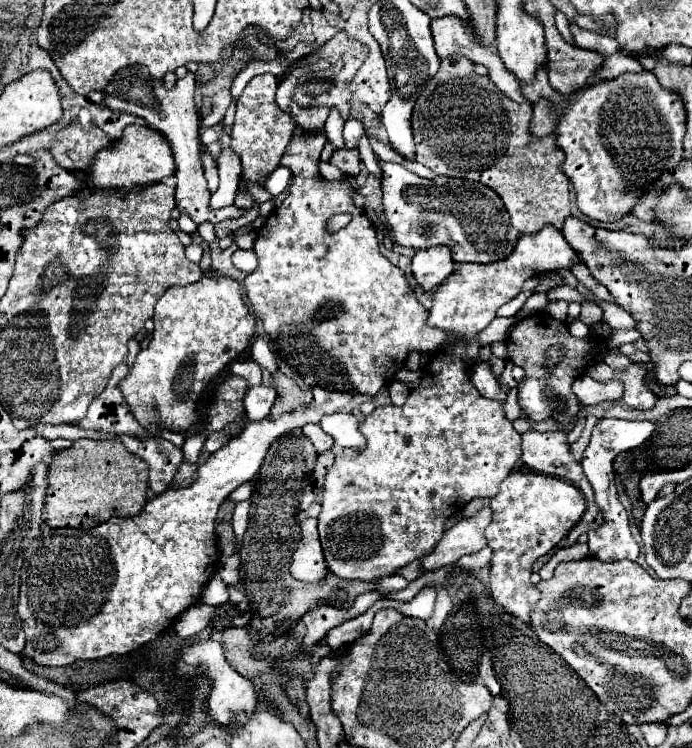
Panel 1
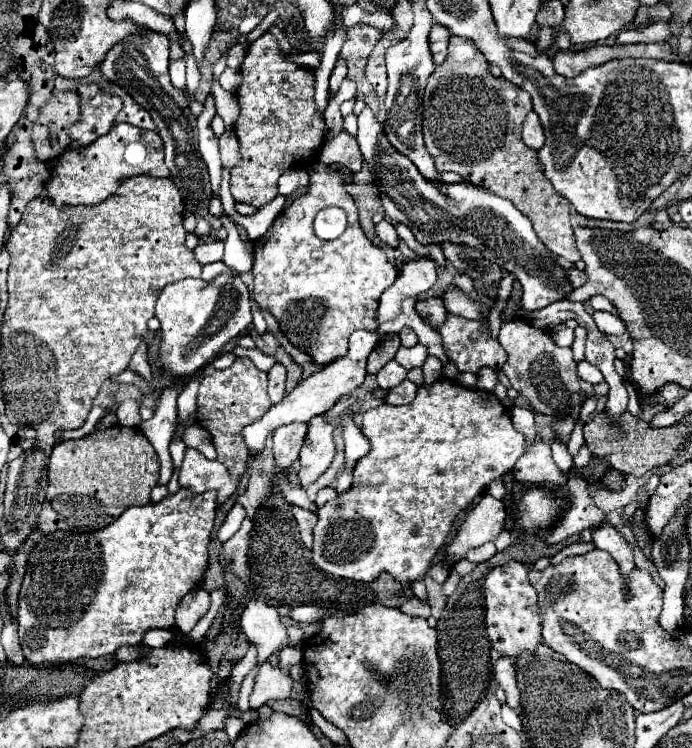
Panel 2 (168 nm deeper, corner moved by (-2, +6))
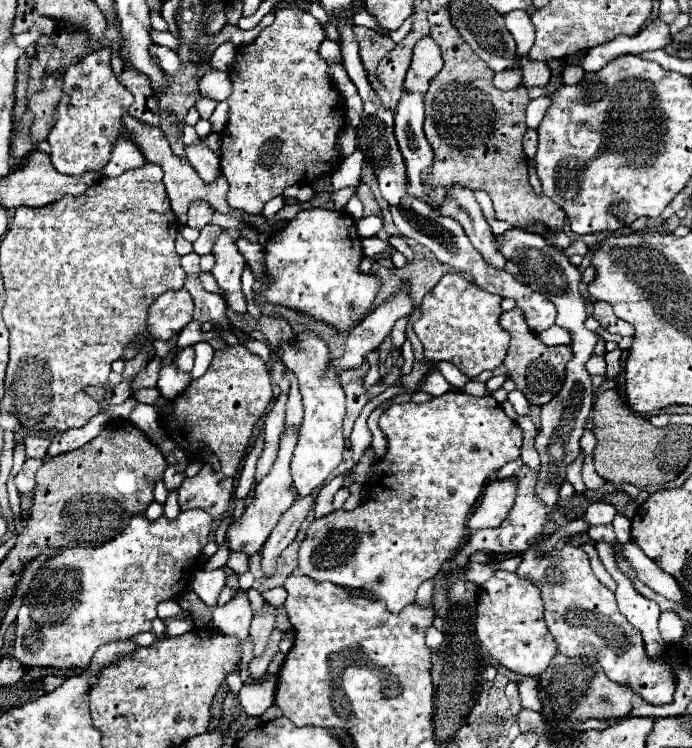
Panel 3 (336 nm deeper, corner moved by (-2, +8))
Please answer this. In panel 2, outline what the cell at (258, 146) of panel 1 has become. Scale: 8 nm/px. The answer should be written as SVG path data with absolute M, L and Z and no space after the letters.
M271 33L261 35L249 45L241 65L243 83L237 89L241 115L235 133L241 143L243 163L231 169L231 193L235 201L263 207L277 195L279 177L295 165L311 165L323 145L325 123L317 115L313 101L315 77L311 69L303 69L281 57L281 49Z

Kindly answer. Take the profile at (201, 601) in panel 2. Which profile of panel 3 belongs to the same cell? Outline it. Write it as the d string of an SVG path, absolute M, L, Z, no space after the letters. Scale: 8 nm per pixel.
M169 599L169 601L161 601L161 603L157 605L157 613L163 613L163 619L165 619L165 617L179 615L179 613L181 613L181 607L179 607L177 601Z

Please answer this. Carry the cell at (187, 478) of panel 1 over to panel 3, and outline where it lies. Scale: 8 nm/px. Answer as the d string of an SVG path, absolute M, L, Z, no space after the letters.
M203 465L203 471L191 479L183 479L179 489L179 505L187 509L203 509L213 519L223 515L233 495L233 479L221 471L213 471L211 465Z

